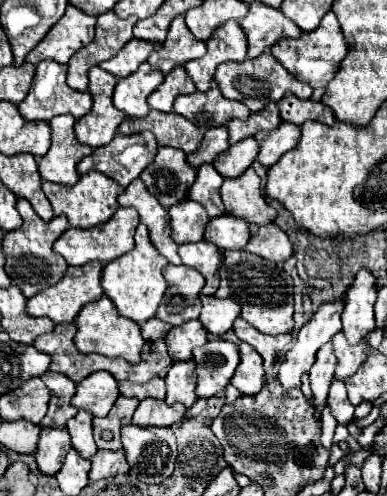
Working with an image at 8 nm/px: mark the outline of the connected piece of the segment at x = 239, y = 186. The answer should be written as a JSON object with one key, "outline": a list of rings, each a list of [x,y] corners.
{"outline":[[[248,168],[238,178],[226,178],[220,188],[226,212],[238,218],[246,218],[252,224],[268,224],[278,212],[264,200],[260,190],[260,178],[254,168]]]}

